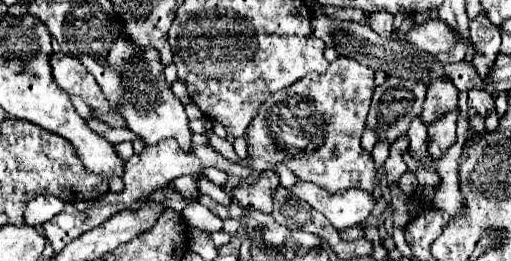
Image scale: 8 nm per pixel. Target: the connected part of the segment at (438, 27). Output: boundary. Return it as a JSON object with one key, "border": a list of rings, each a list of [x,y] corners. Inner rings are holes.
{"border":[[[440,18],[422,22],[422,24],[414,24],[406,32],[406,40],[414,48],[430,52],[430,54],[446,52],[446,50],[450,50],[456,44],[456,38],[452,36],[452,32],[448,30],[448,26]]]}

